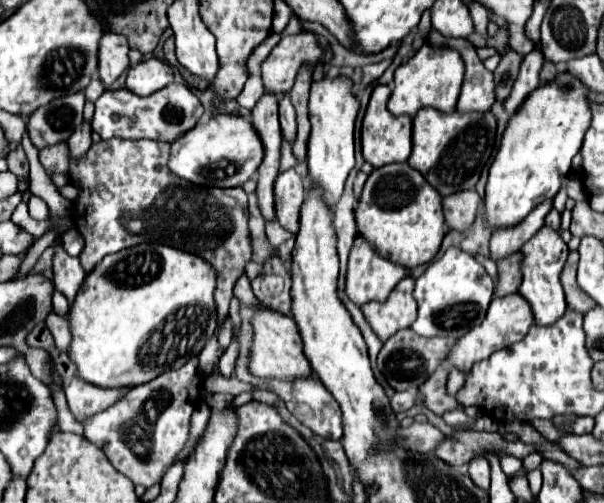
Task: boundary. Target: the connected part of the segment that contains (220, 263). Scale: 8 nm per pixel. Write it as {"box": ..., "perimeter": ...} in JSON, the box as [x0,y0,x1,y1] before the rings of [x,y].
{"box":[67,140,251,322],"perimeter":[[[99,140],[91,144],[91,148],[79,158],[73,160],[67,172],[69,182],[77,188],[77,198],[73,200],[73,208],[77,216],[87,220],[85,248],[79,254],[81,266],[85,272],[91,272],[107,254],[119,252],[123,248],[131,248],[143,242],[167,244],[179,250],[187,250],[211,262],[219,272],[219,282],[215,290],[215,302],[219,312],[219,322],[229,314],[229,302],[233,298],[233,286],[239,276],[245,274],[245,266],[251,260],[251,234],[249,234],[249,210],[247,210],[247,194],[243,188],[205,188],[191,184],[169,172],[169,150],[167,142],[157,140]]]}

